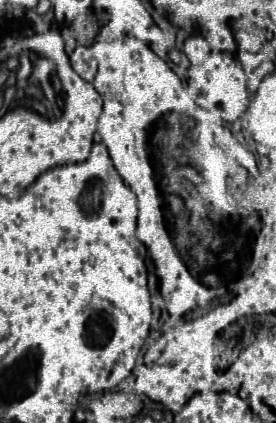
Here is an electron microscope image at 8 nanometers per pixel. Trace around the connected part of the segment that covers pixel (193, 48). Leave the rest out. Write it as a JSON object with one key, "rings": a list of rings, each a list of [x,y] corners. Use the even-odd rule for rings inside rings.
{"rings":[[[188,34],[186,42],[184,42],[184,52],[186,52],[190,64],[200,64],[210,54],[210,46],[200,34]]]}

